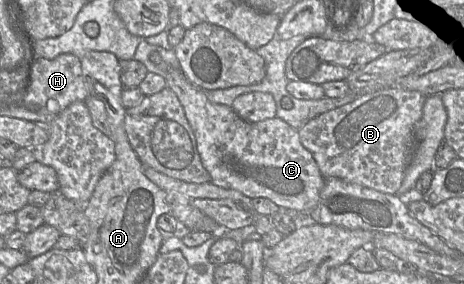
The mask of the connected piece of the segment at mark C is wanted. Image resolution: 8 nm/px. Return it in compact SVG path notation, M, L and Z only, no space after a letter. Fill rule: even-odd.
M152 52L150 60L165 71L166 85L176 94L184 109L211 182L237 190L250 199L268 198L280 209L298 213L299 222L306 218L304 215L319 202L325 178L311 152L302 145L298 131L278 117L260 122L244 121L232 107L209 101L204 90L190 82L181 69L169 67L159 52Z

